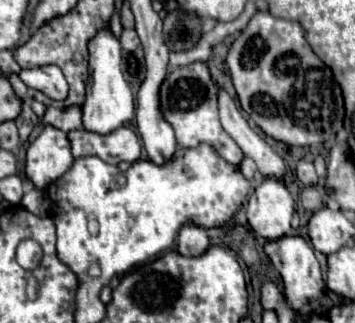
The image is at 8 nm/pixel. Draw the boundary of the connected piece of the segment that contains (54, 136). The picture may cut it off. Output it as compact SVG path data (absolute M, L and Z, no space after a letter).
M46 126L28 146L26 176L36 184L36 188L44 188L48 182L60 178L72 162L74 158L70 154L68 136L54 126Z

